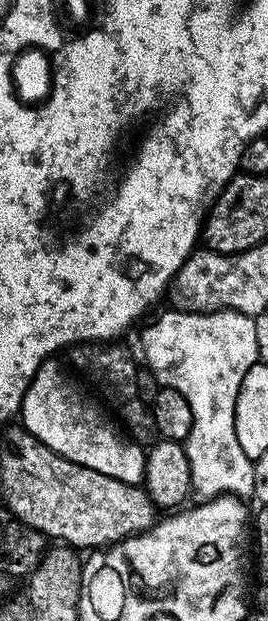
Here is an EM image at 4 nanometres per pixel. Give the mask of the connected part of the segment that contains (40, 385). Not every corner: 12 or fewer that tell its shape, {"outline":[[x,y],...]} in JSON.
{"outline":[[52,357],[23,430],[85,469],[142,484],[147,460]]}

